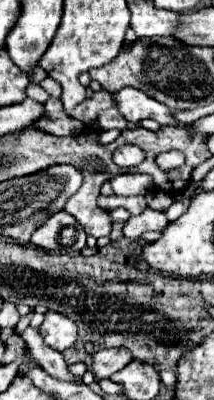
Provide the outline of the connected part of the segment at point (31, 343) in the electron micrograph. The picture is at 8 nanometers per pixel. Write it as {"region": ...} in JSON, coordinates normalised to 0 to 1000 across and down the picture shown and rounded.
{"region":[[[121,820],[93,840],[103,840],[112,855],[131,860],[131,875],[140,875],[150,895],[168,900],[168,910],[178,910],[187,920],[206,920],[234,940],[252,940],[252,945],[271,945],[271,950],[383,955],[374,940],[346,940],[346,935],[327,930],[327,920],[318,920],[318,910],[299,905],[290,885],[262,880],[262,875],[243,875],[234,865],[215,865],[215,860],[196,855],[196,845],[178,840],[178,825],[168,825],[168,820]]]}

